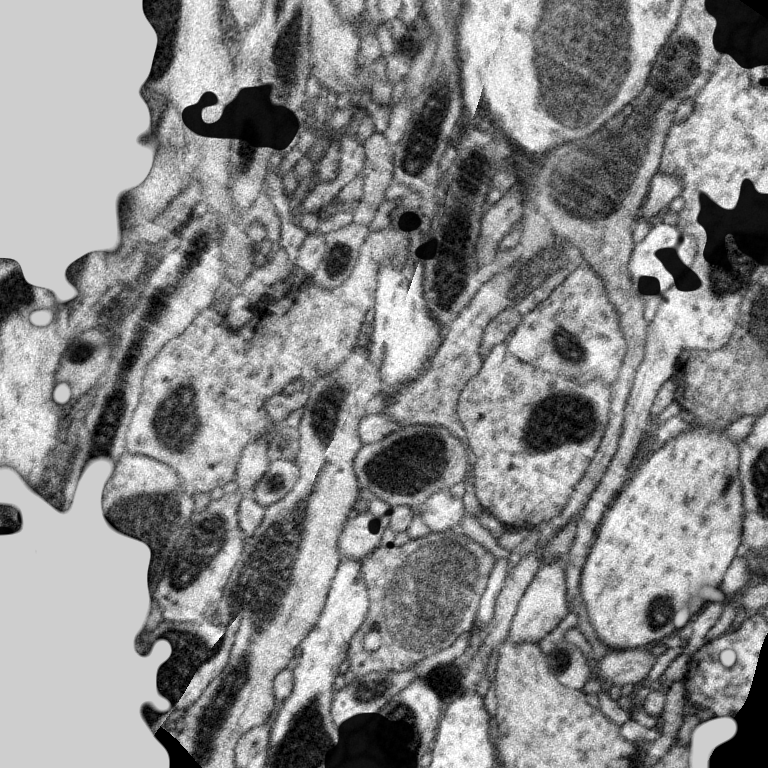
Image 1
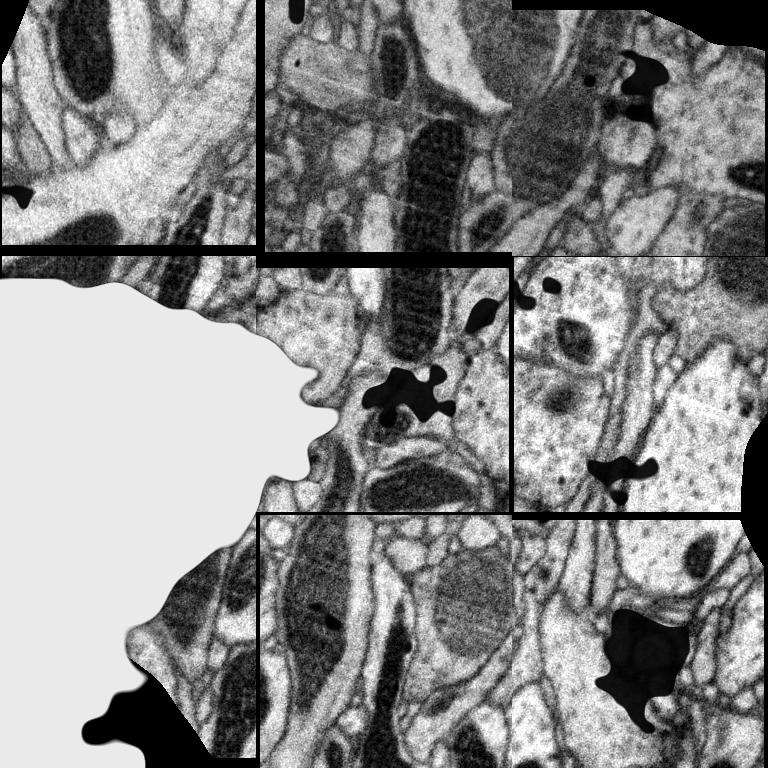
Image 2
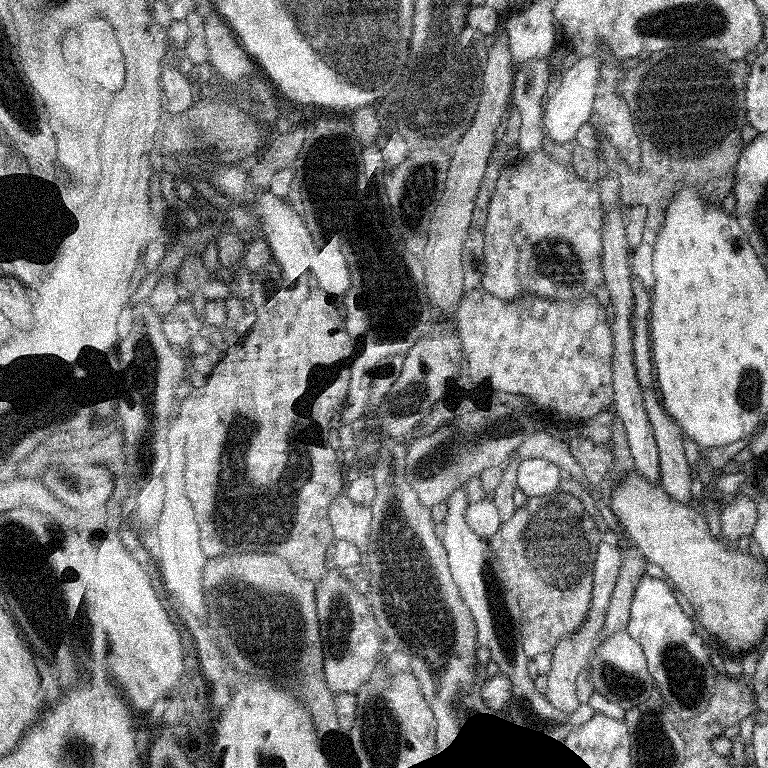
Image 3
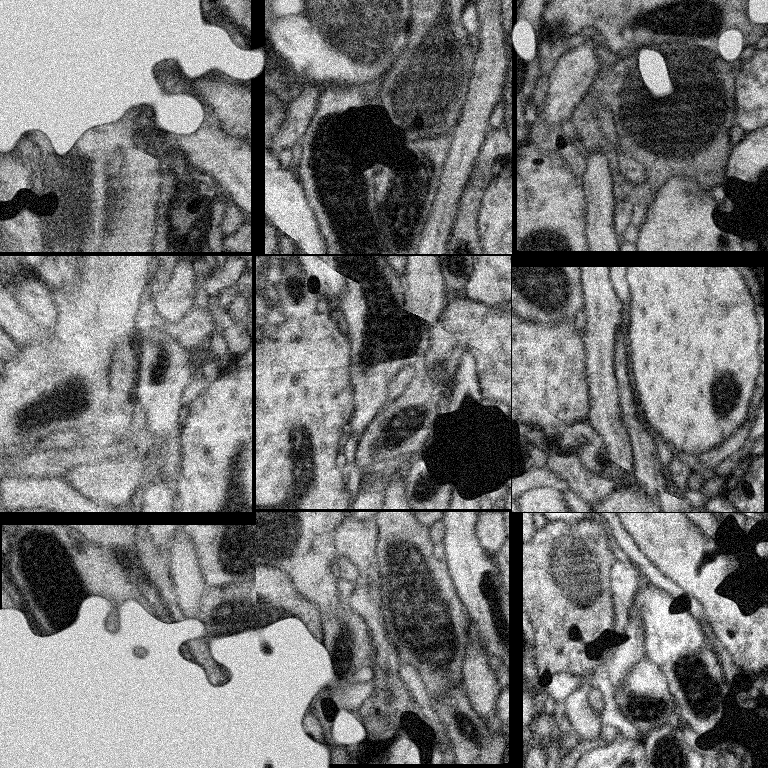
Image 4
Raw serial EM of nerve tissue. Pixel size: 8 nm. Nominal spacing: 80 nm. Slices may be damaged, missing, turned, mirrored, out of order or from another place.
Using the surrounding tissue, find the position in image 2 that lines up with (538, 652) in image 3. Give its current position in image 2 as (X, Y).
(414, 701)

